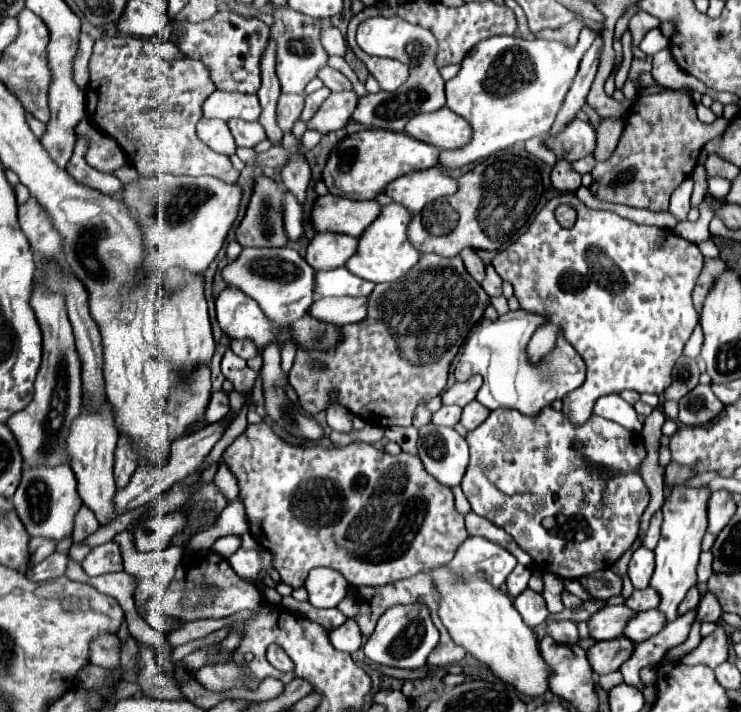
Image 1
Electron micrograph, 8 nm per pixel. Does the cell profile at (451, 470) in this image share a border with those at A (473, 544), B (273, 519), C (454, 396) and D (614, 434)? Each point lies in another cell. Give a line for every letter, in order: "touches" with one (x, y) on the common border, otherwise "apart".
A: apart
B: touches (431, 474)
C: apart
D: touches (468, 460)

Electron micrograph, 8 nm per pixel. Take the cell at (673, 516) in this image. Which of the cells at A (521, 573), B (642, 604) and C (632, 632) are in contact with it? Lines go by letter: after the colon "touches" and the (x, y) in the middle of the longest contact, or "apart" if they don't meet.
A: apart
B: touches (657, 594)
C: touches (661, 613)

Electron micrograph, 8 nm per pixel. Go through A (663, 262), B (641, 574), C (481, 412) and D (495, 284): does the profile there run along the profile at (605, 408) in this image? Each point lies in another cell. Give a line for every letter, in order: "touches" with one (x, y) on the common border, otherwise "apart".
A: touches (602, 396)
B: apart
C: apart
D: apart

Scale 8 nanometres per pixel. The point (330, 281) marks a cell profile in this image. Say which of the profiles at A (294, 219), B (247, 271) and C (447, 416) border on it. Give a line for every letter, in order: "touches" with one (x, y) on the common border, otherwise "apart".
A: apart
B: touches (312, 286)
C: apart

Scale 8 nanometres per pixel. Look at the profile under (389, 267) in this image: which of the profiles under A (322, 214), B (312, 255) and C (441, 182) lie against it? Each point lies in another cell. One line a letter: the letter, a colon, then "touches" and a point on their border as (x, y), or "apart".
A: touches (371, 223)
B: touches (355, 252)
C: touches (403, 206)

